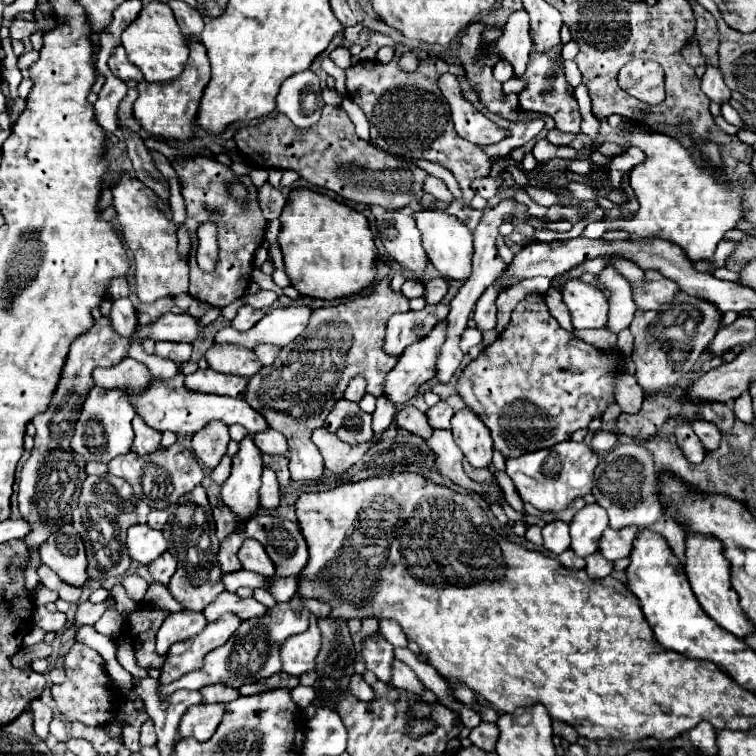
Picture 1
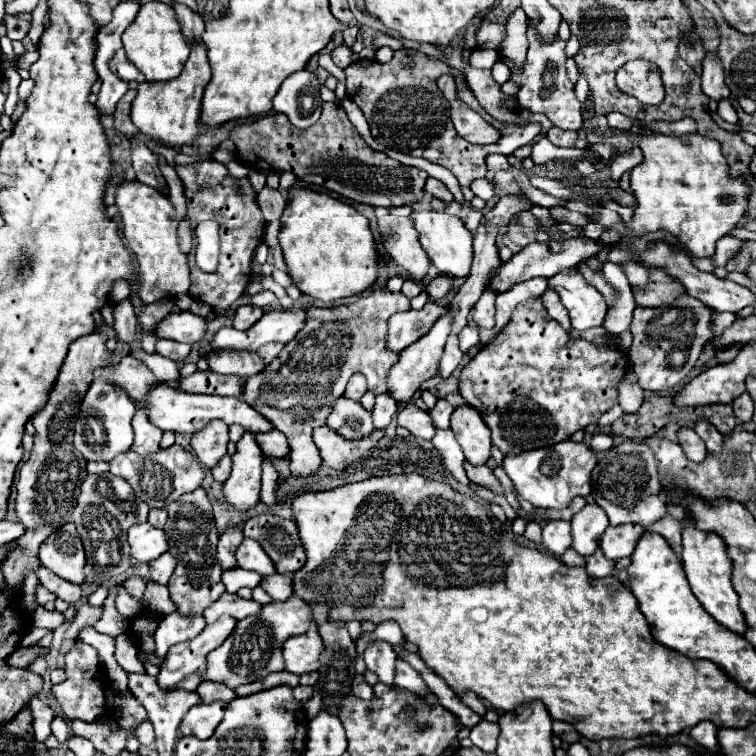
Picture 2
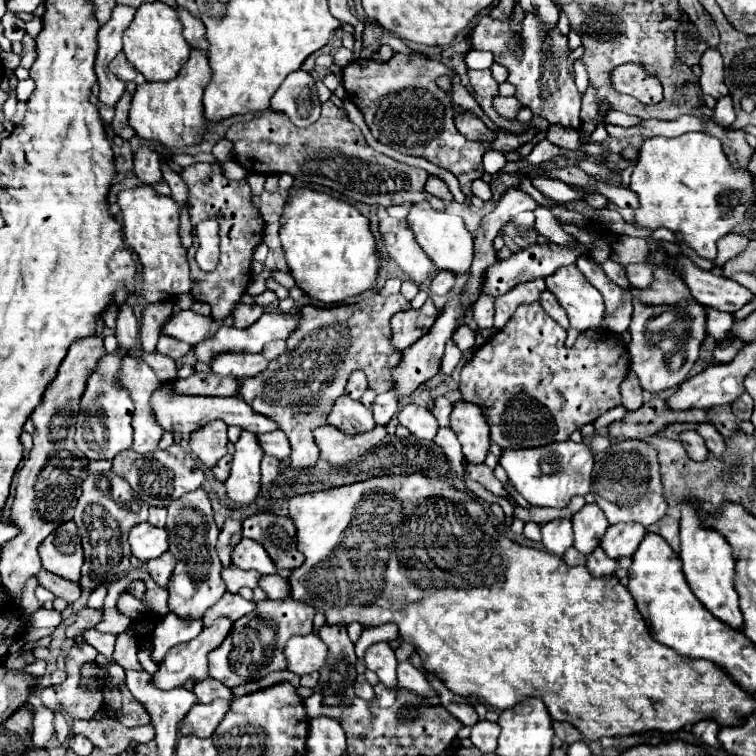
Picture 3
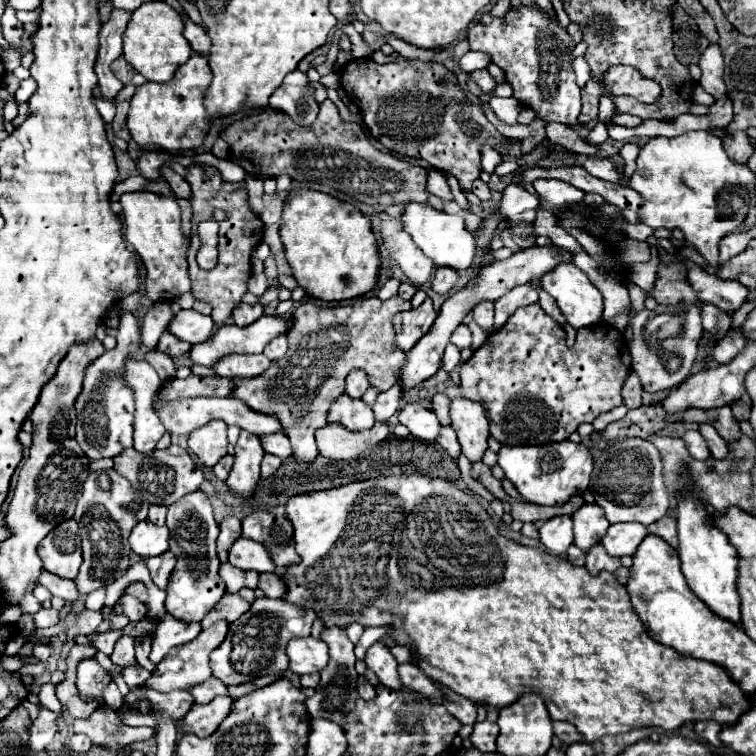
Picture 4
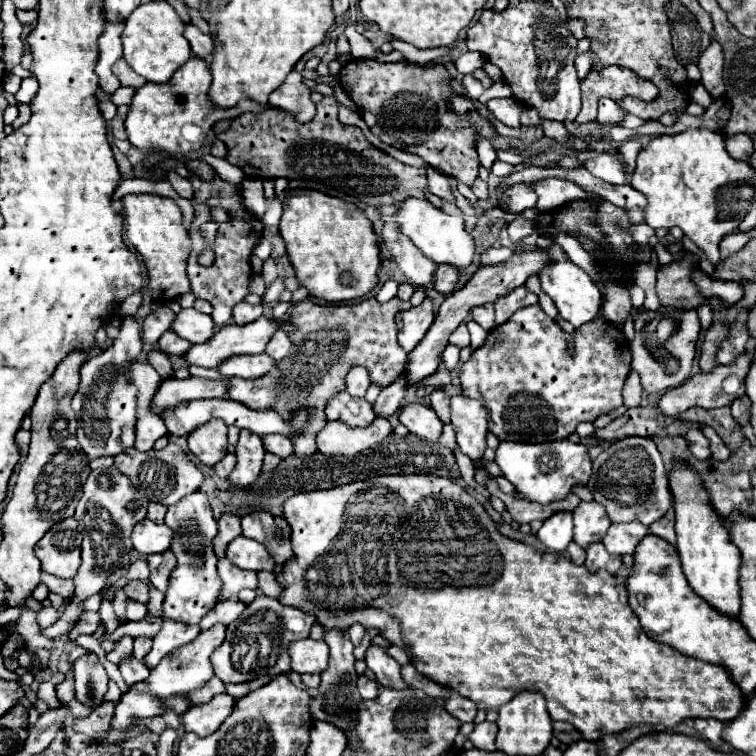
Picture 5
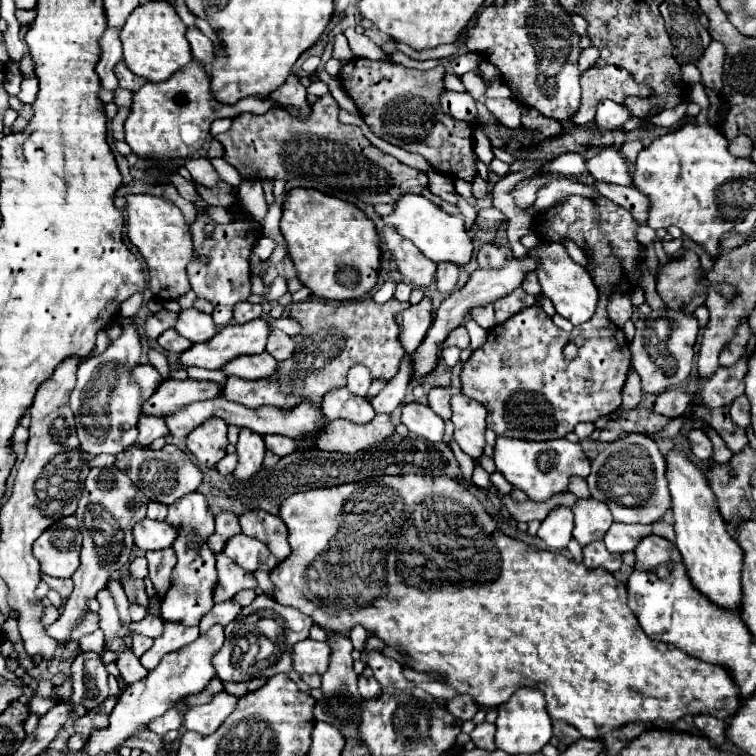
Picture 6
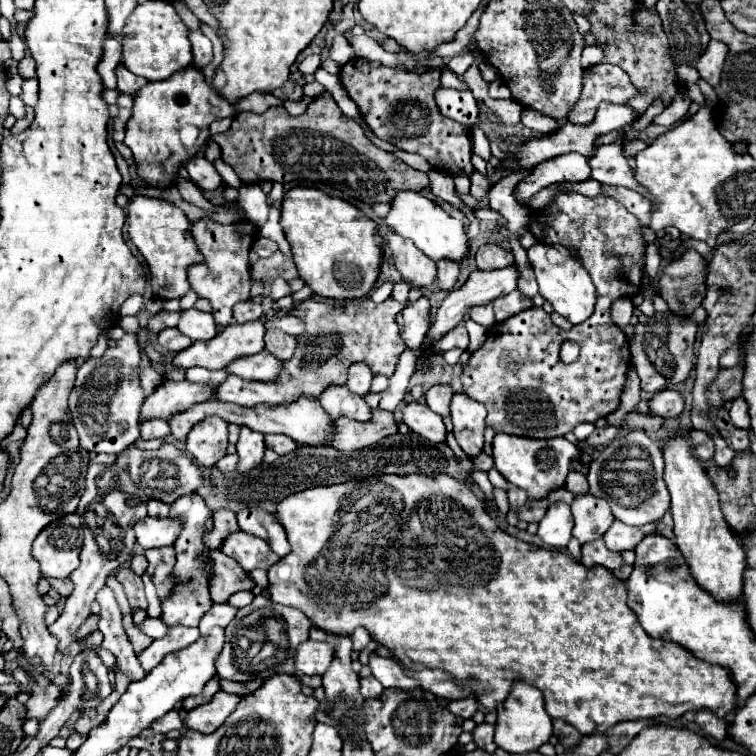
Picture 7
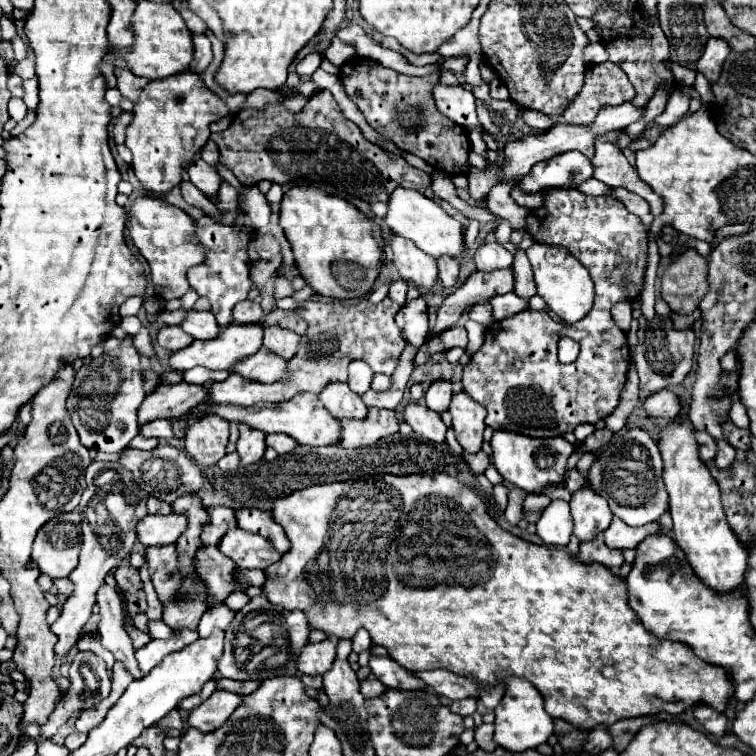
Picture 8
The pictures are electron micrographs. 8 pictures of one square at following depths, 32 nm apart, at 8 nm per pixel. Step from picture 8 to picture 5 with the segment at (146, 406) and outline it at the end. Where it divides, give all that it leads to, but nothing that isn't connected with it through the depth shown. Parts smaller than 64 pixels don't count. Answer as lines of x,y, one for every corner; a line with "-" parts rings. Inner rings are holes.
168,378
160,384
156,396
152,398
150,410
158,414
158,412
164,412
164,408
176,408
176,404
184,404
188,400
222,398
222,396
226,396
226,382
222,382
222,380

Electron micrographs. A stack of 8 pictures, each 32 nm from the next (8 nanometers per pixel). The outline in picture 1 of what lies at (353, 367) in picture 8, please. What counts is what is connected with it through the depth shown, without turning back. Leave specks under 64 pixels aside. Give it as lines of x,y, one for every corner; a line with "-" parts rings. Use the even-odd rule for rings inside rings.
354,376
344,392
344,398
346,400
352,400
352,402
360,402
360,398
366,394
366,380
364,376

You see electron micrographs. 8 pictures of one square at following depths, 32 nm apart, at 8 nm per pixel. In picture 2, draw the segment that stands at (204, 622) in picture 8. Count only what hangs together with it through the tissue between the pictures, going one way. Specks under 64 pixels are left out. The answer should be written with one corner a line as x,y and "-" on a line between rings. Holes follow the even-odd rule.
224,592
210,608
206,608
204,612
204,620
206,624
212,624
214,620
218,620
222,614
228,614
232,616
234,620
240,620
240,618
246,618
250,614
256,614
260,610
260,604
254,602
254,600
244,600
236,594
230,594
230,592

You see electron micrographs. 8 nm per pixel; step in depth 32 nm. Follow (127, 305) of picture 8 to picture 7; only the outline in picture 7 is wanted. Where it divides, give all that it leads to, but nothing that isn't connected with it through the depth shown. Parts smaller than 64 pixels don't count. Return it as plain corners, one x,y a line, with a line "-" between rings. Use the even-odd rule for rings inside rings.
130,296
120,307
120,316
136,316
144,304
142,296

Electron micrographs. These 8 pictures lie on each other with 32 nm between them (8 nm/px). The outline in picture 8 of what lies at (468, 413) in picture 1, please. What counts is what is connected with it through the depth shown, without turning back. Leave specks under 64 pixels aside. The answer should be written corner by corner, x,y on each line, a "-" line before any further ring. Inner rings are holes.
456,392
452,394
448,410
452,414
452,426
460,446
468,452
478,452
482,446
482,432
486,428
486,408
472,400
466,392

